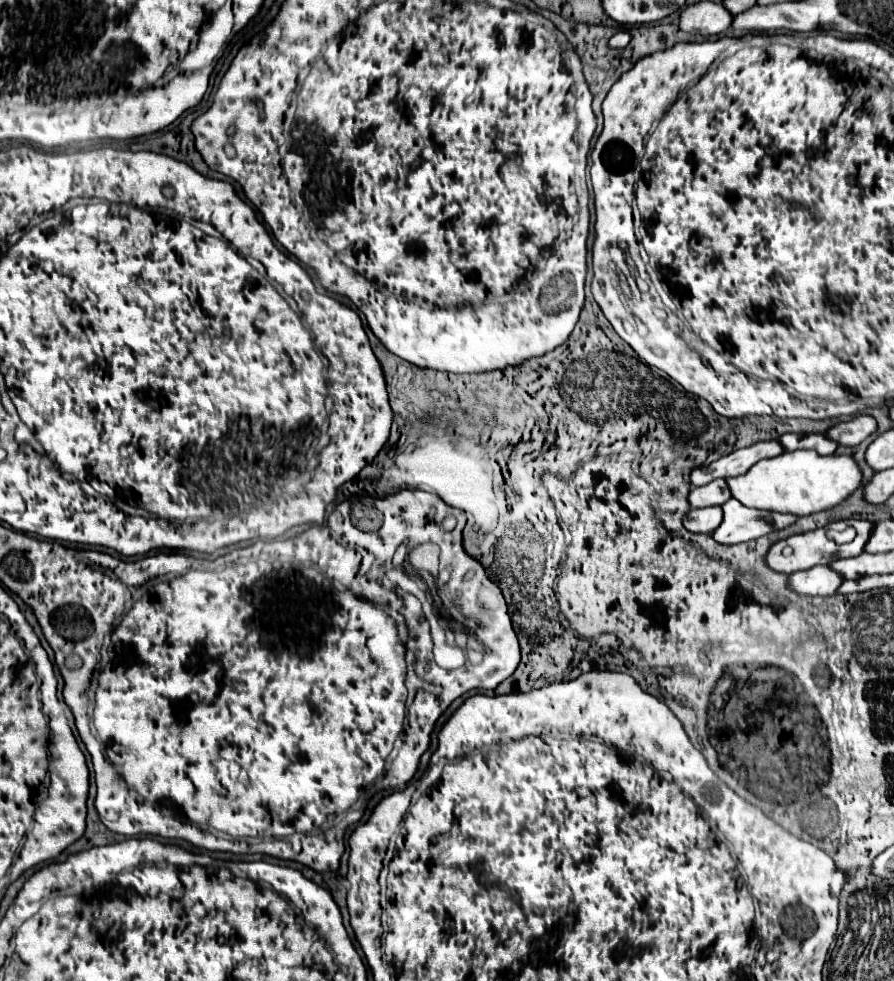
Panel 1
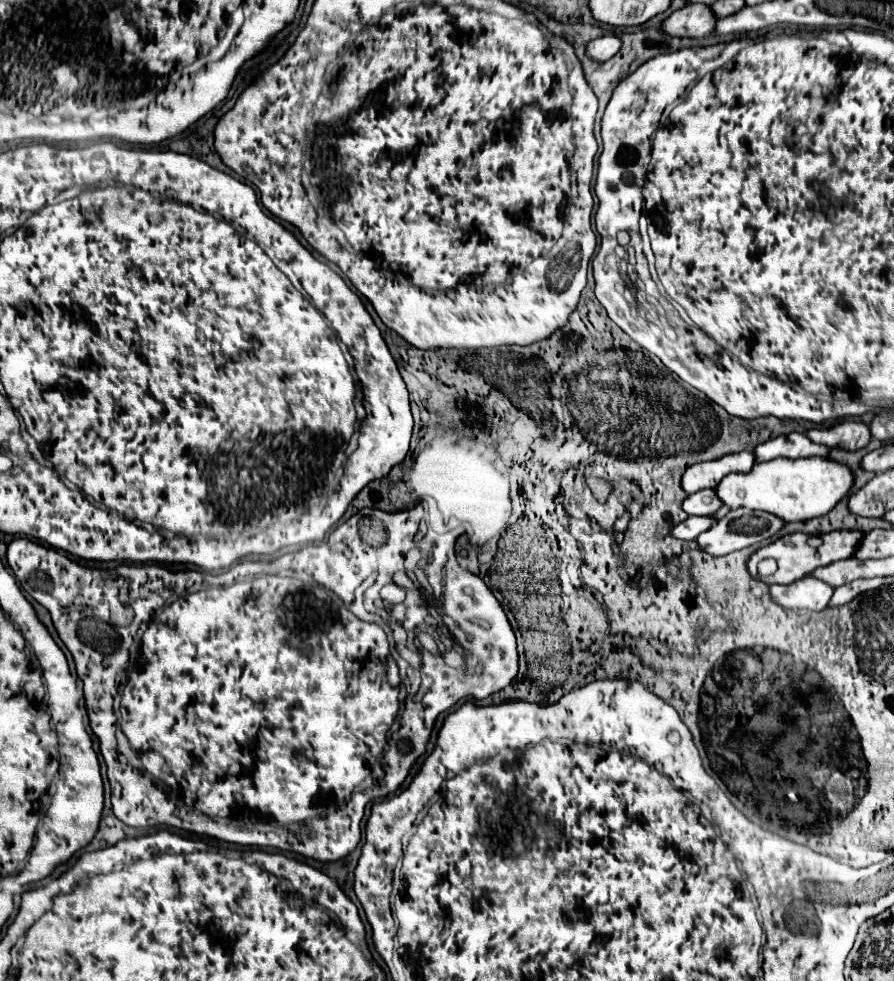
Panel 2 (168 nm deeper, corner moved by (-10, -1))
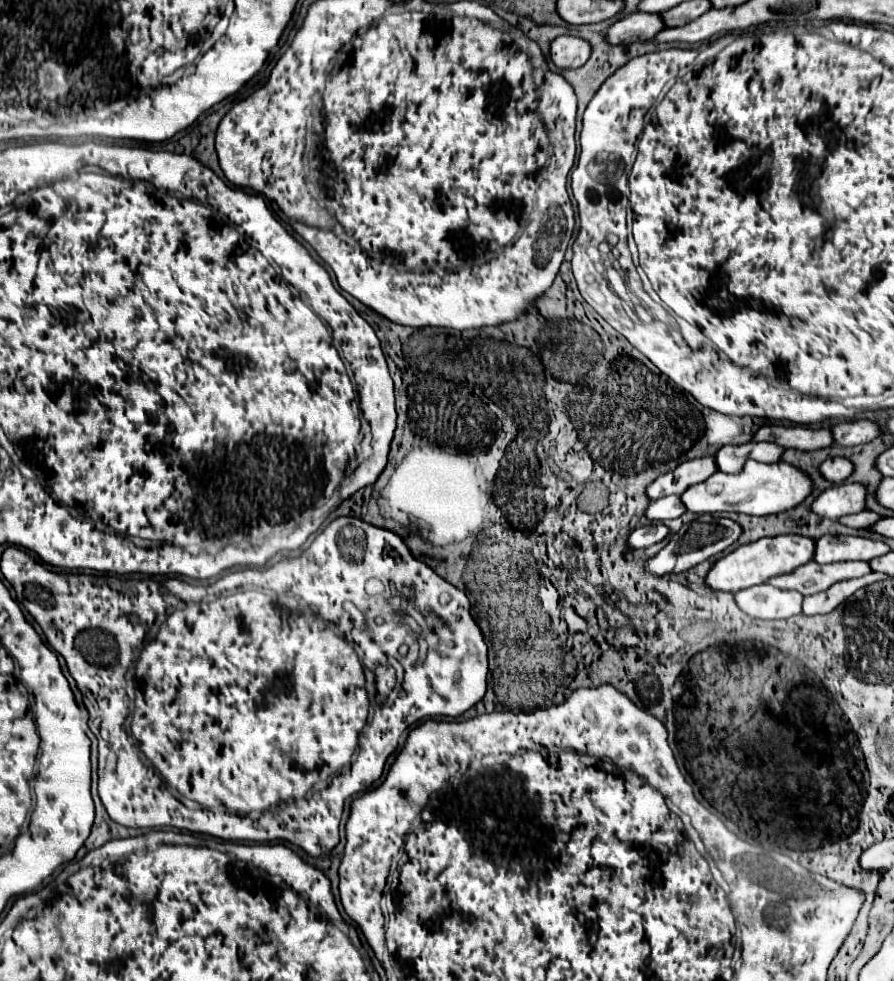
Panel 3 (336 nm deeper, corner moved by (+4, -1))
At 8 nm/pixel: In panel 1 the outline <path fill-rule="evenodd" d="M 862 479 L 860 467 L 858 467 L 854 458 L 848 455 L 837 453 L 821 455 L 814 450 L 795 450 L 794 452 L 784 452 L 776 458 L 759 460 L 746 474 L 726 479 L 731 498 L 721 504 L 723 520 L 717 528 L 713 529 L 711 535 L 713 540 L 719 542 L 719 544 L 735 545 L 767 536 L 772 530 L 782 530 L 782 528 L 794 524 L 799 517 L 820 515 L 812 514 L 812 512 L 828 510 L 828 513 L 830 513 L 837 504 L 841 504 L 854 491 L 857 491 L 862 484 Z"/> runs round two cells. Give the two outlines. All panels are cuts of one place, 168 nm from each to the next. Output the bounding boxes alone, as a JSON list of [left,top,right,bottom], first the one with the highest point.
[[726,450,862,517],[711,497,799,544]]

